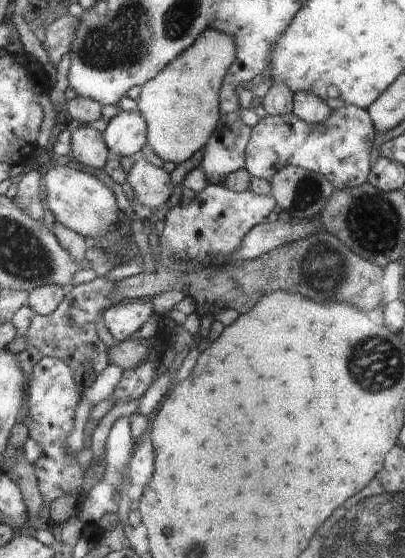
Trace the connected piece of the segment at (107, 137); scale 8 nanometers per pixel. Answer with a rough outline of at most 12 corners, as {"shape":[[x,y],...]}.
{"shape":[[120,110],[103,137],[114,158],[131,157],[149,143],[148,122]]}

